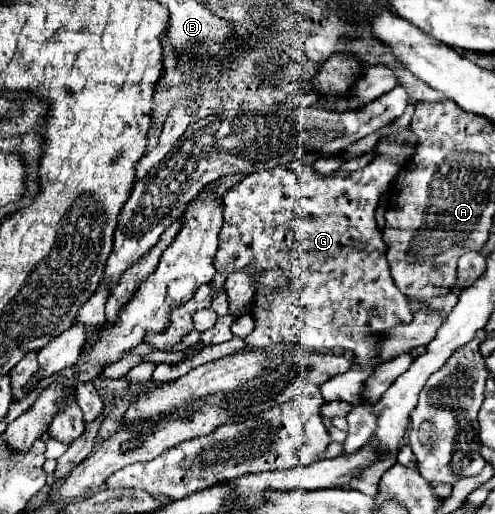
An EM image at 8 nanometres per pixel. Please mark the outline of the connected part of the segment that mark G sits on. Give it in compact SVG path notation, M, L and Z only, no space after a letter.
M407 126L399 128L393 136L379 138L379 142L375 144L375 150L379 154L359 172L339 170L323 180L317 176L313 166L307 166L301 160L293 160L273 170L247 174L223 196L225 224L219 236L221 244L215 256L215 268L219 272L235 272L243 266L253 264L259 270L253 296L255 330L245 338L247 346L265 348L279 342L293 342L309 348L333 348L339 344L355 352L353 366L347 372L333 376L331 380L321 384L321 394L326 402L345 400L353 404L351 412L347 414L349 430L343 452L355 452L355 448L361 448L373 436L373 430L377 430L375 406L363 398L363 390L365 380L379 366L383 332L399 324L409 324L413 320L413 314L407 306L407 296L397 290L389 274L389 264L385 258L387 246L375 224L375 208L379 204L379 196L381 192L391 188L395 176L403 166L399 160L395 160L395 154L413 150L413 146L409 144L411 136L415 136L415 132L411 130L411 126Z

